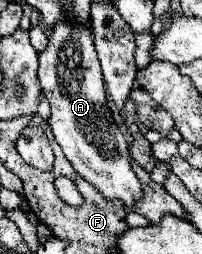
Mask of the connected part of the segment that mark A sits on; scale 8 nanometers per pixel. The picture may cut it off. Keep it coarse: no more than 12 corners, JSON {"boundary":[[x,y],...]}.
{"boundary":[[59,22],[37,74],[79,178],[133,210],[143,188],[91,30]]}

